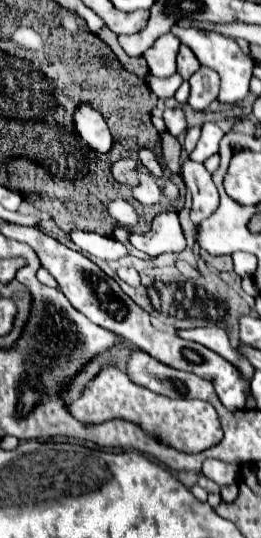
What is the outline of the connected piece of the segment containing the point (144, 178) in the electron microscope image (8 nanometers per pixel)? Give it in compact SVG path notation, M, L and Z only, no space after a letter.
M138 161L137 177L139 177L139 185L137 187L133 187L133 197L137 199L137 203L139 205L143 205L143 207L149 207L149 205L155 205L159 199L161 199L161 195L163 195L163 191L161 191L161 187L159 187L159 183L157 183L157 179L151 175L151 173L147 173L148 170Z

